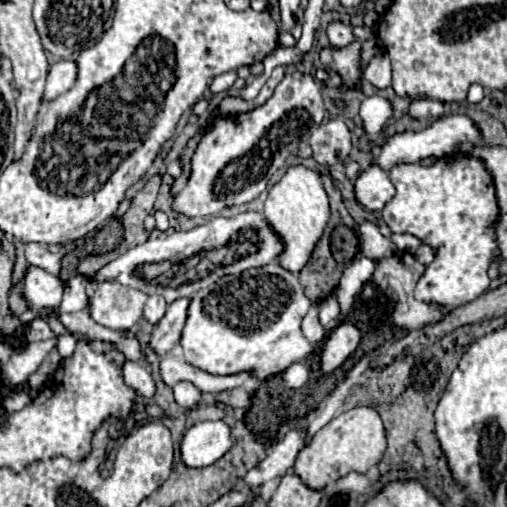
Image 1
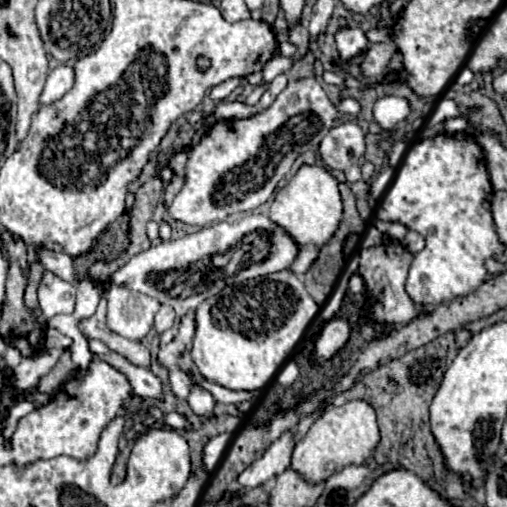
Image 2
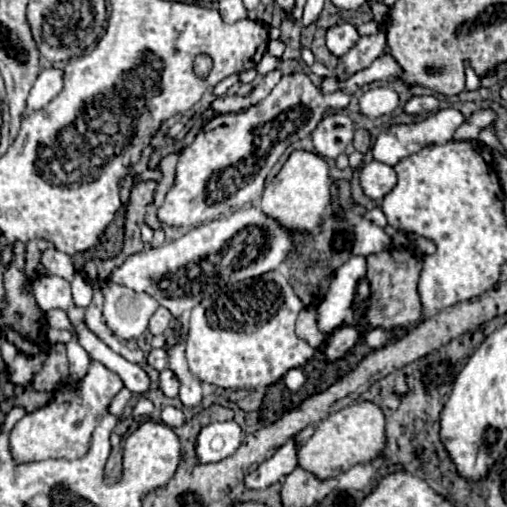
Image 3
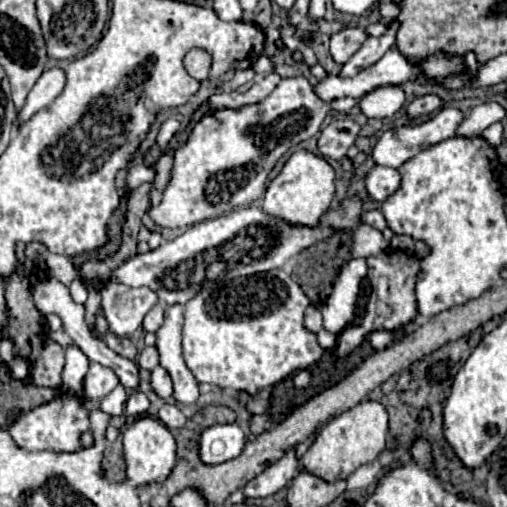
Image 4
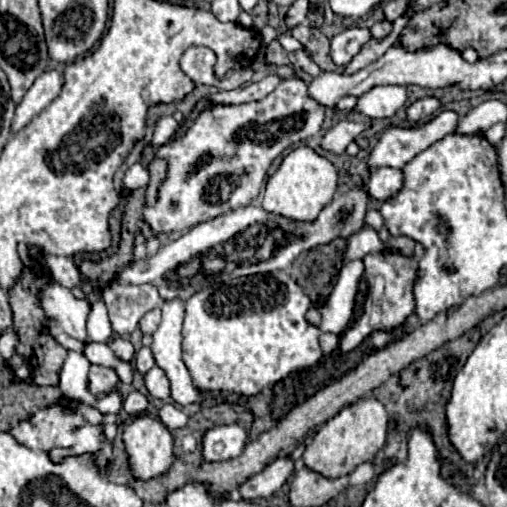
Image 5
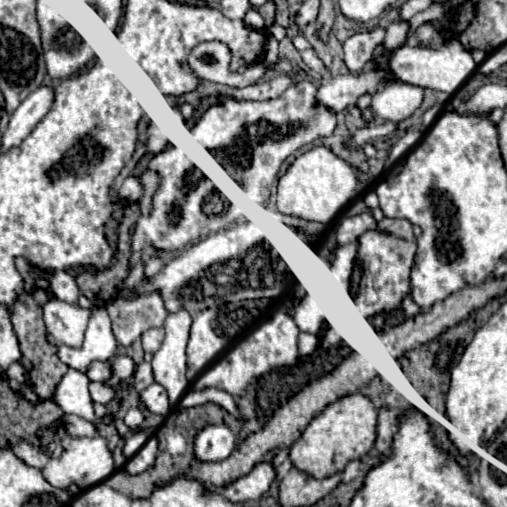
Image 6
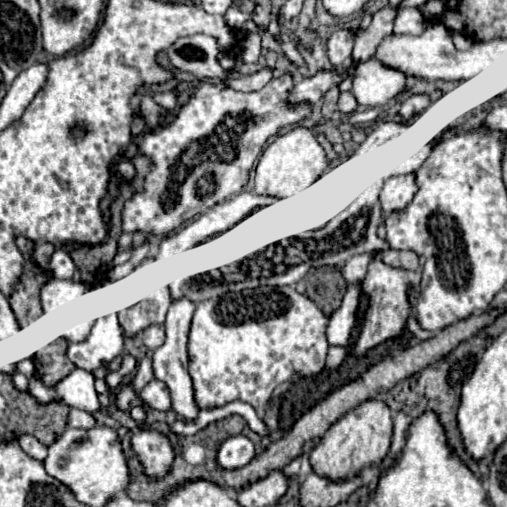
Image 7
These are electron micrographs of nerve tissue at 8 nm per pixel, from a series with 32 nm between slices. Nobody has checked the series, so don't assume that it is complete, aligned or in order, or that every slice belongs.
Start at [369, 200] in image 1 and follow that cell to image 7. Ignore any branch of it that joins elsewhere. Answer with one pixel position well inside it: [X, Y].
[398, 192]

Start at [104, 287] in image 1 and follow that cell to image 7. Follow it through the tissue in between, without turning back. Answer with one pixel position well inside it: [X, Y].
[152, 308]

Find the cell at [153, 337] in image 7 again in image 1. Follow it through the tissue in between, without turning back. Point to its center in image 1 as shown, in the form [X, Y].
[154, 310]

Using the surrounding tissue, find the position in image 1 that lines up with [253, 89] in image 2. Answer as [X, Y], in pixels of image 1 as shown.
[252, 80]

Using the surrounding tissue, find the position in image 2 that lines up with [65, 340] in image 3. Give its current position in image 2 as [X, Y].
[70, 345]

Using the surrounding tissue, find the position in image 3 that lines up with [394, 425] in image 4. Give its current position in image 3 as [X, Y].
[391, 425]

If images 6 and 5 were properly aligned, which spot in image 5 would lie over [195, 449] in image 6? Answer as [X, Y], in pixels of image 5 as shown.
[207, 448]

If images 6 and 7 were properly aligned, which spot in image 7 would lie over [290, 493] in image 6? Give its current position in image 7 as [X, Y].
[308, 499]

